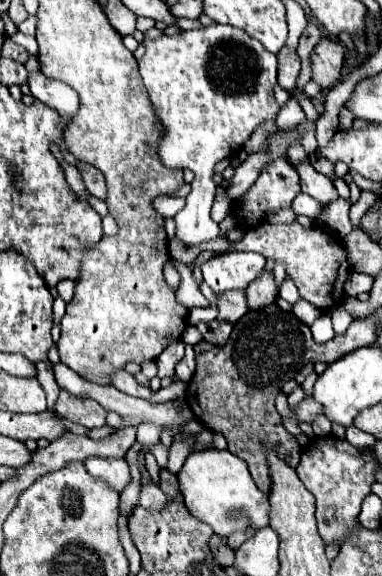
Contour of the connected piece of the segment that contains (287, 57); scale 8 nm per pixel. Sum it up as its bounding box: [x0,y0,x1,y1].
[277,46,299,92]

